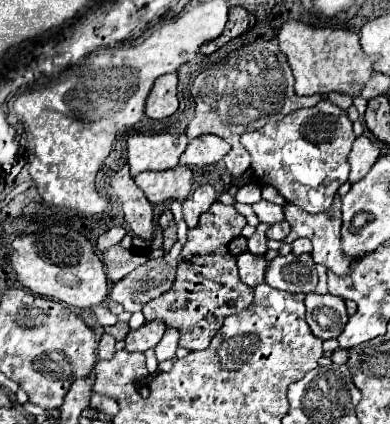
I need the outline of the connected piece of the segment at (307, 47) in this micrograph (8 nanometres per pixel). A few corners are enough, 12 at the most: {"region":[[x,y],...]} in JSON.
{"region":[[288,21],[298,95],[358,97],[374,57],[348,29]]}

